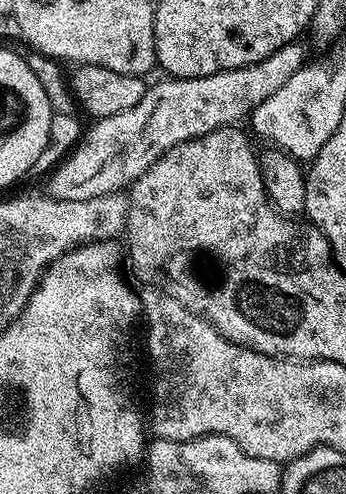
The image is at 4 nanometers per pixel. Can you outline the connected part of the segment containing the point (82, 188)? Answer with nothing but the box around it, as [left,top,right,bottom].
[46,41,306,201]

